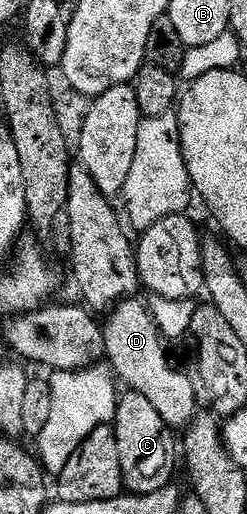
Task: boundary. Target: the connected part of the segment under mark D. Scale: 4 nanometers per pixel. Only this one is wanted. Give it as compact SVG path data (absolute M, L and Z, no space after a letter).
M130 298L121 301L120 304L116 305L116 307L108 313L108 316L109 321L104 321L103 324L105 356L115 373L116 379L120 381L128 391L138 392L139 394L143 394L145 398L150 399L151 404L159 410L159 414L161 414L163 420L167 422L169 428L174 430L184 430L188 428L193 417L198 415L199 412L199 407L197 408L198 385L195 383L195 380L195 385L193 385L191 377L184 376L181 372L176 372L176 370L169 365L169 356L165 353L164 342L161 341L162 325L159 323L159 320L159 325L157 325L156 318L149 313L148 306L141 301L141 298Z

